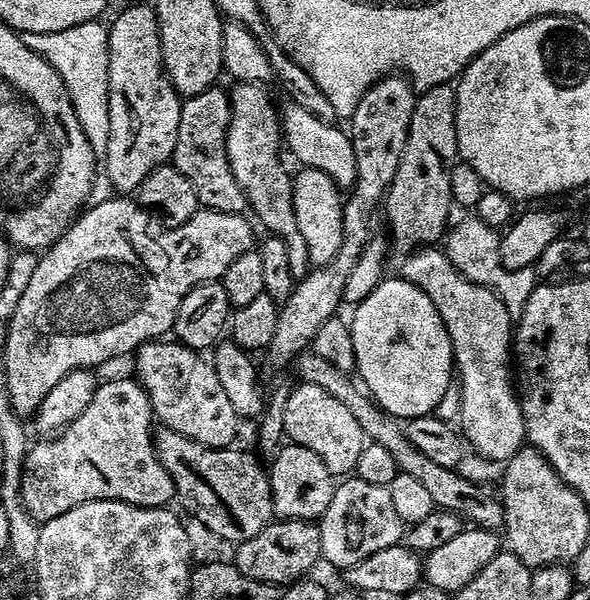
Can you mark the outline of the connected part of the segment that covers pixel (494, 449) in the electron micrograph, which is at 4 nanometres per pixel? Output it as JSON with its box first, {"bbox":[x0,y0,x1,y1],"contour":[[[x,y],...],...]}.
{"bbox":[401,248,527,464],"contour":[[[423,248],[423,250],[415,255],[413,255],[403,266],[403,271],[401,271],[402,277],[412,283],[412,285],[418,287],[419,290],[424,292],[425,295],[430,298],[431,302],[433,302],[434,307],[437,308],[438,314],[442,318],[442,322],[446,326],[446,330],[449,332],[451,348],[453,349],[453,364],[457,366],[457,372],[459,374],[459,378],[461,380],[461,412],[459,414],[459,428],[462,434],[462,437],[466,440],[466,443],[478,453],[476,454],[480,459],[484,461],[494,462],[496,464],[505,464],[508,460],[512,459],[518,451],[520,451],[527,439],[527,419],[526,419],[526,411],[518,398],[513,394],[513,388],[515,389],[514,381],[511,379],[509,381],[509,364],[513,362],[513,317],[511,316],[508,308],[506,308],[506,304],[500,297],[494,293],[489,288],[485,288],[483,286],[477,286],[473,284],[471,281],[461,276],[454,264],[448,259],[447,254],[444,251],[441,251],[437,248]]]}

